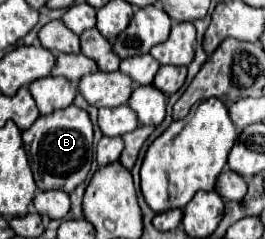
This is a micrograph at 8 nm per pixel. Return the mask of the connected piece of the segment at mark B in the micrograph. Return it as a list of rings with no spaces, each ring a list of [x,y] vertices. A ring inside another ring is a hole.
[[[77,105],[37,117],[37,121],[23,131],[23,143],[27,145],[29,165],[39,189],[61,189],[71,193],[87,179],[93,161],[93,125],[87,111]]]

